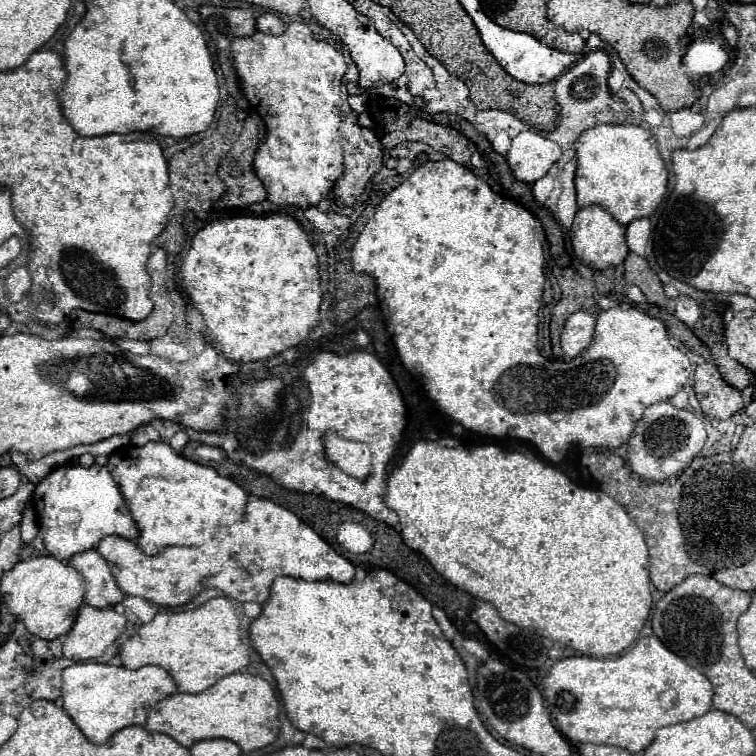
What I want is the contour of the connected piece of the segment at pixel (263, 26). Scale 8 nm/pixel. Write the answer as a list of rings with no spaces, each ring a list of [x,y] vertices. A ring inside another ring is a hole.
[[[262,14],[258,18],[258,30],[264,32],[264,34],[278,36],[278,34],[284,32],[284,28],[286,28],[286,24],[276,14]]]

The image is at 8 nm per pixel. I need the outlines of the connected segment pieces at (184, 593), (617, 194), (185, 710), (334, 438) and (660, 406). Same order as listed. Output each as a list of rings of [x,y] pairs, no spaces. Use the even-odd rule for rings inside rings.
[[[110,534],[100,540],[98,552],[112,566],[112,574],[124,594],[146,598],[162,608],[188,604],[192,596],[200,592],[202,578],[216,572],[214,560],[210,560],[208,556],[190,546],[168,546],[156,556],[148,556],[140,550],[140,546],[134,540]]]
[[[600,124],[582,132],[574,146],[578,150],[578,206],[600,204],[626,226],[636,218],[650,216],[664,200],[670,174],[656,138],[646,128],[634,124]]]
[[[236,672],[218,680],[204,692],[176,692],[164,698],[152,708],[146,728],[164,732],[186,748],[192,748],[196,742],[206,738],[226,738],[238,744],[244,752],[254,752],[276,742],[280,732],[278,712],[274,688],[264,678],[248,672]]]
[[[326,432],[322,438],[322,444],[328,460],[334,462],[344,472],[356,478],[366,478],[372,474],[370,450],[366,444],[356,440],[346,440],[336,432]]]
[[[656,402],[646,408],[644,416],[638,420],[630,440],[628,440],[628,460],[632,470],[644,478],[662,482],[684,470],[694,454],[700,452],[706,442],[706,428],[700,414],[688,408],[676,408],[670,402]]]

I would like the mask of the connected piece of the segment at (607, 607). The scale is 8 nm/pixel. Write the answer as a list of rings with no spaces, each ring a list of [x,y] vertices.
[[[418,440],[404,462],[394,470],[394,474],[388,478],[388,490],[384,494],[384,504],[392,508],[400,518],[401,537],[412,550],[422,552],[434,570],[442,574],[448,582],[454,586],[462,586],[472,596],[478,596],[480,600],[492,602],[498,608],[498,614],[514,622],[522,628],[534,630],[538,636],[550,638],[554,642],[562,642],[564,646],[584,654],[584,656],[616,656],[628,650],[640,636],[644,622],[652,608],[652,592],[650,592],[650,570],[648,570],[650,548],[644,548],[642,530],[636,526],[636,522],[626,514],[626,508],[618,504],[612,496],[608,496],[602,490],[591,489],[572,484],[566,474],[562,474],[553,465],[543,462],[541,459],[528,456],[520,452],[504,452],[494,444],[484,444],[472,447],[458,446],[457,448],[444,448],[436,441]]]

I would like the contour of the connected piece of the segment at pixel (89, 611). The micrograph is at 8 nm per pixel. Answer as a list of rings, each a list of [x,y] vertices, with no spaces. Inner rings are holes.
[[[84,604],[78,610],[72,630],[66,634],[62,652],[74,662],[96,660],[112,646],[126,628],[126,616],[116,612],[114,606],[94,608]]]

